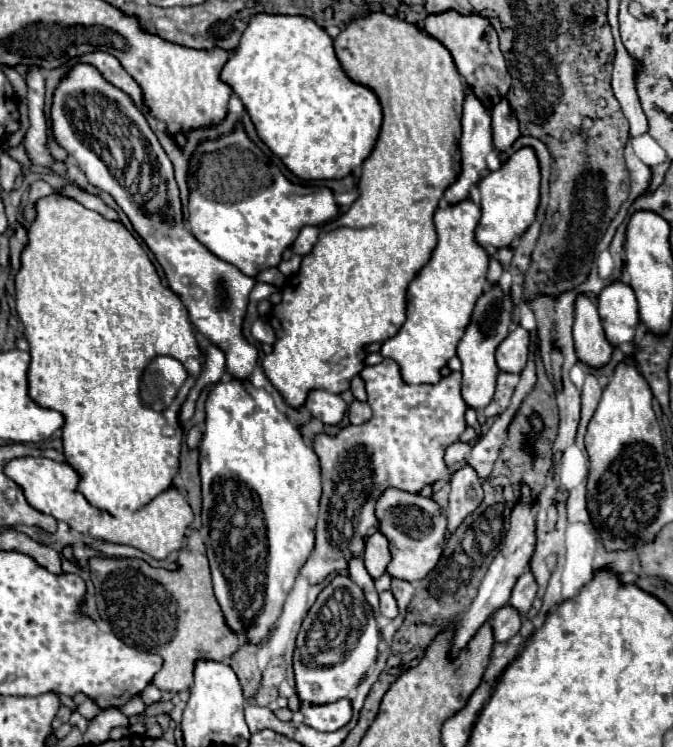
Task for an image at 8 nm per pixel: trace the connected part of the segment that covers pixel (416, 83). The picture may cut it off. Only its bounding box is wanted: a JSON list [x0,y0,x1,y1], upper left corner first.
[263,11,465,407]

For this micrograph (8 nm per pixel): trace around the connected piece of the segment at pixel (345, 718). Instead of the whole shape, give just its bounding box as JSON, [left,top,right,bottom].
[301,699,351,731]

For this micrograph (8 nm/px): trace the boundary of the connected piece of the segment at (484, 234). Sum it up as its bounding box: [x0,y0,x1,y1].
[475,147,539,247]

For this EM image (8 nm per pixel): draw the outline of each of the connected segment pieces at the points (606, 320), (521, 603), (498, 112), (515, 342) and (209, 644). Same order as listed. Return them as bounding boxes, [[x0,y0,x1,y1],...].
[[597,281,639,345],[509,569,537,615],[493,97,521,151],[497,325,529,373],[91,529,239,691]]

